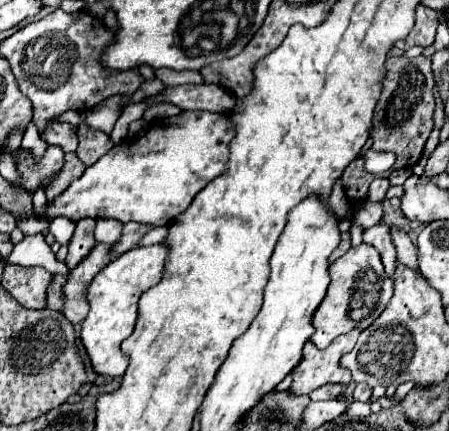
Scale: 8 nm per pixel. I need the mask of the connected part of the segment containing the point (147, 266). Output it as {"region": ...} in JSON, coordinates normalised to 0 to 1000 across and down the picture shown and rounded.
{"region":[[[359,566],[327,571],[327,575],[305,571],[305,575],[269,589],[265,599],[247,603],[198,659],[198,668],[194,668],[198,729],[180,752],[176,780],[194,812],[194,826],[203,831],[203,849],[220,872],[256,877],[283,858],[287,831],[274,826],[265,798],[278,784],[287,784],[301,761],[305,729],[310,729],[310,719],[305,719],[310,687],[359,650],[372,589],[376,589],[376,575],[359,571]]]}

